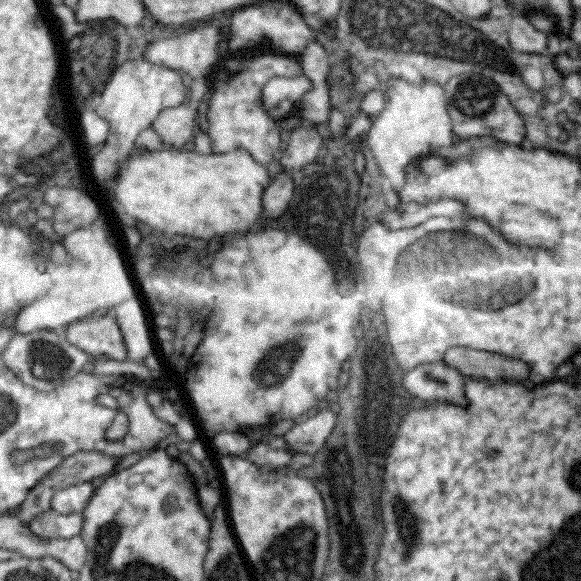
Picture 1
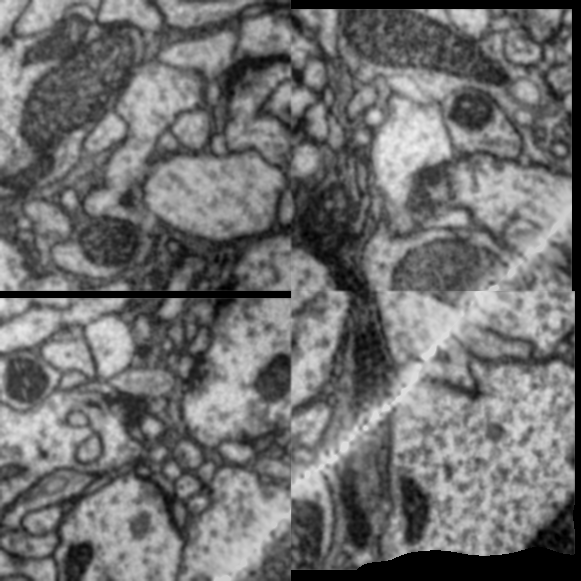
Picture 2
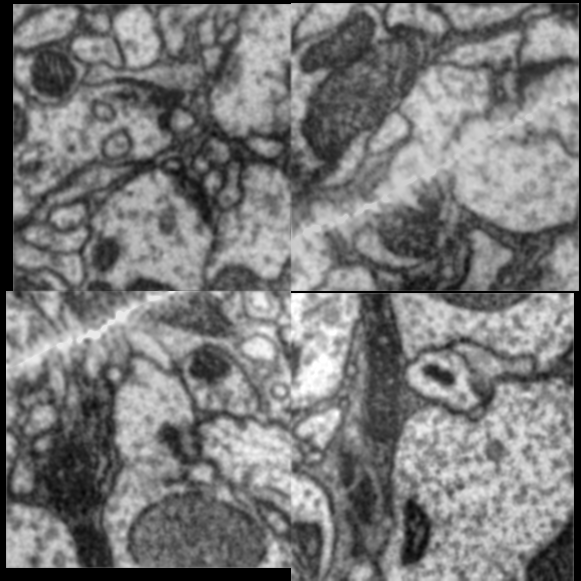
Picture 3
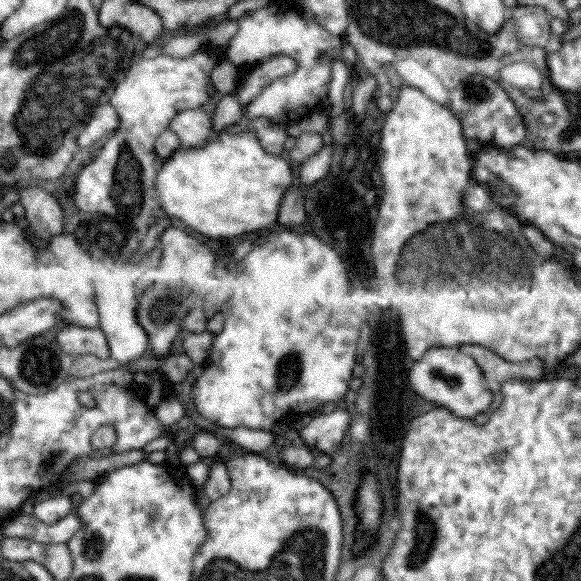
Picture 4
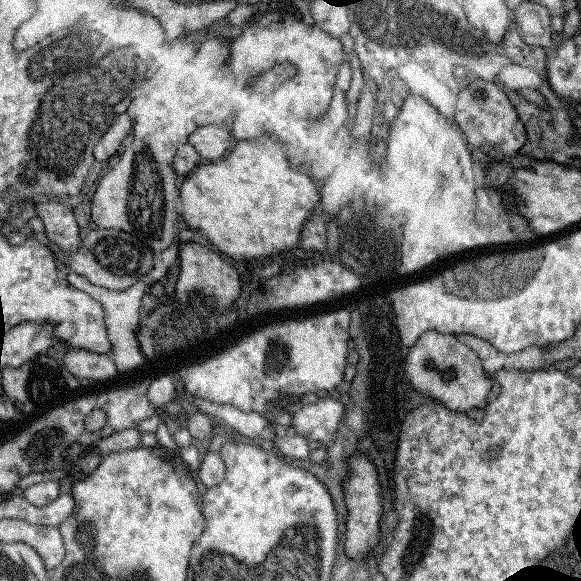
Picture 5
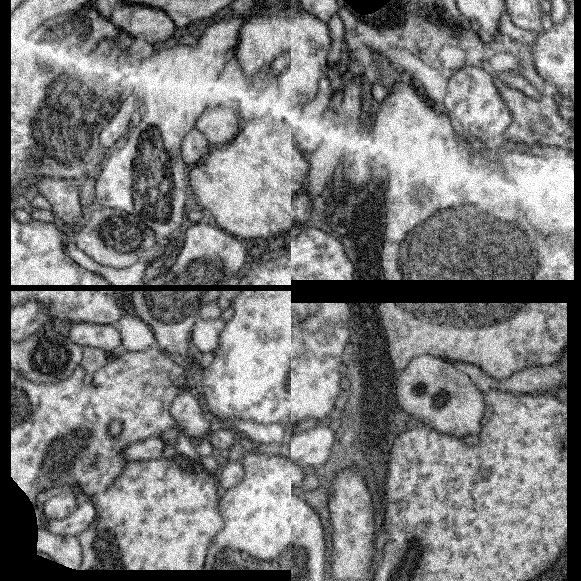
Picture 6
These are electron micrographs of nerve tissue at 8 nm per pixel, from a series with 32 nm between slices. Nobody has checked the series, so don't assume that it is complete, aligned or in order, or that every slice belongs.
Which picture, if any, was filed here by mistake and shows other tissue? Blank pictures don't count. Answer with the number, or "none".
none

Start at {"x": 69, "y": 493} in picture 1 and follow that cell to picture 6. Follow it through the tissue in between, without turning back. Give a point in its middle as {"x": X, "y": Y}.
{"x": 59, "y": 507}

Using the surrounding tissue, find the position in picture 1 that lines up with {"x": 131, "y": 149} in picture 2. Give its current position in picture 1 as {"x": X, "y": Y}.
{"x": 110, "y": 149}

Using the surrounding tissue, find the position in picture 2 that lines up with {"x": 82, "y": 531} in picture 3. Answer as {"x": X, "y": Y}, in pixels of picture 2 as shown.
{"x": 343, "y": 274}

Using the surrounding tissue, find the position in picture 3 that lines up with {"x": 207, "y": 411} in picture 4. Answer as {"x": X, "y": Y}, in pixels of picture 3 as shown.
{"x": 220, "y": 120}

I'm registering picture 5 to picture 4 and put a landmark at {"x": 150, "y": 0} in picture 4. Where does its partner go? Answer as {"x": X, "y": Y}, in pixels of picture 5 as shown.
{"x": 152, "y": 2}

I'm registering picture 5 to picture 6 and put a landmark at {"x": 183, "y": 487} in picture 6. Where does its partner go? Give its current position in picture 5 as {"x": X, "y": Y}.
{"x": 165, "y": 482}

